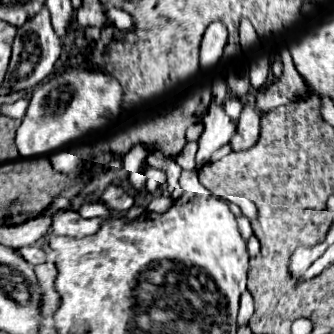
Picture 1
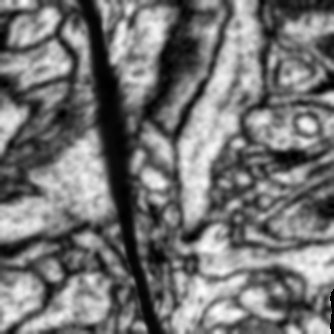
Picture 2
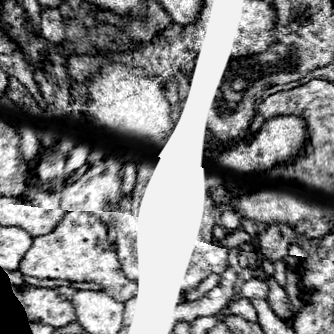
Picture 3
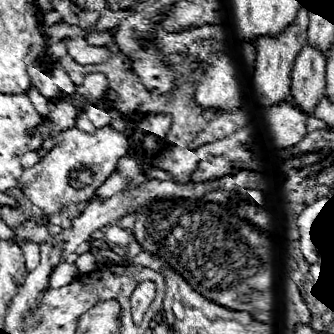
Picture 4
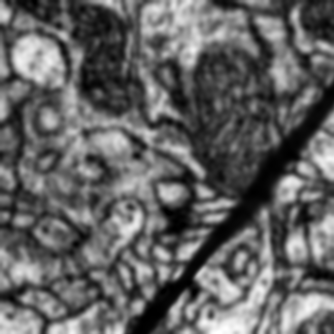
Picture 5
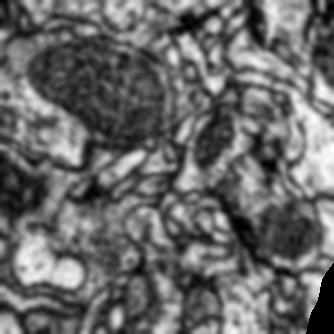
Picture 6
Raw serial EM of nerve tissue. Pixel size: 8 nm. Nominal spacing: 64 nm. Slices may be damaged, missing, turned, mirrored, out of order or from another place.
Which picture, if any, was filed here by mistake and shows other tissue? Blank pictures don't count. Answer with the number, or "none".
1

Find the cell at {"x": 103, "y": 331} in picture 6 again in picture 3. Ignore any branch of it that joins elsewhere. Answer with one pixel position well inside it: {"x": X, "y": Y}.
{"x": 44, "y": 0}

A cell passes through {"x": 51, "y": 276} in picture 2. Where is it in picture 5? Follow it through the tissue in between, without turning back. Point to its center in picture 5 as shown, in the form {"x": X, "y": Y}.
{"x": 50, "y": 308}

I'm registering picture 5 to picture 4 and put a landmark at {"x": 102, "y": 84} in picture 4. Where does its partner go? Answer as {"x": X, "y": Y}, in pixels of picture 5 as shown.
{"x": 164, "y": 247}

